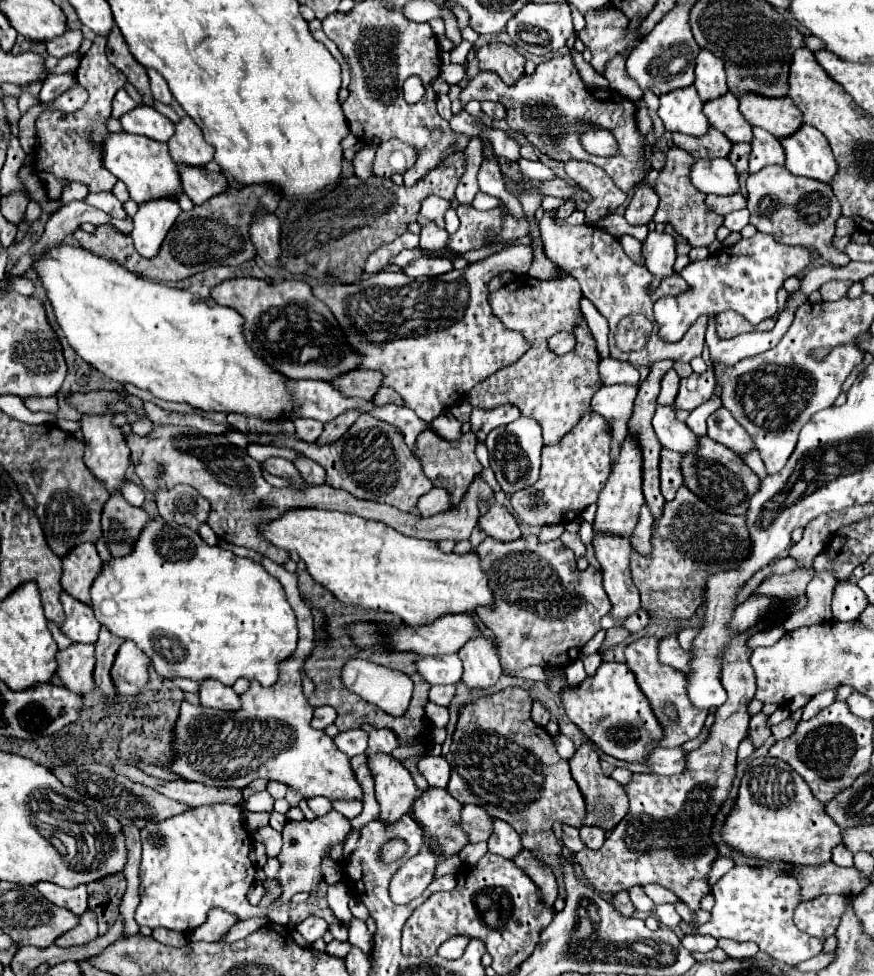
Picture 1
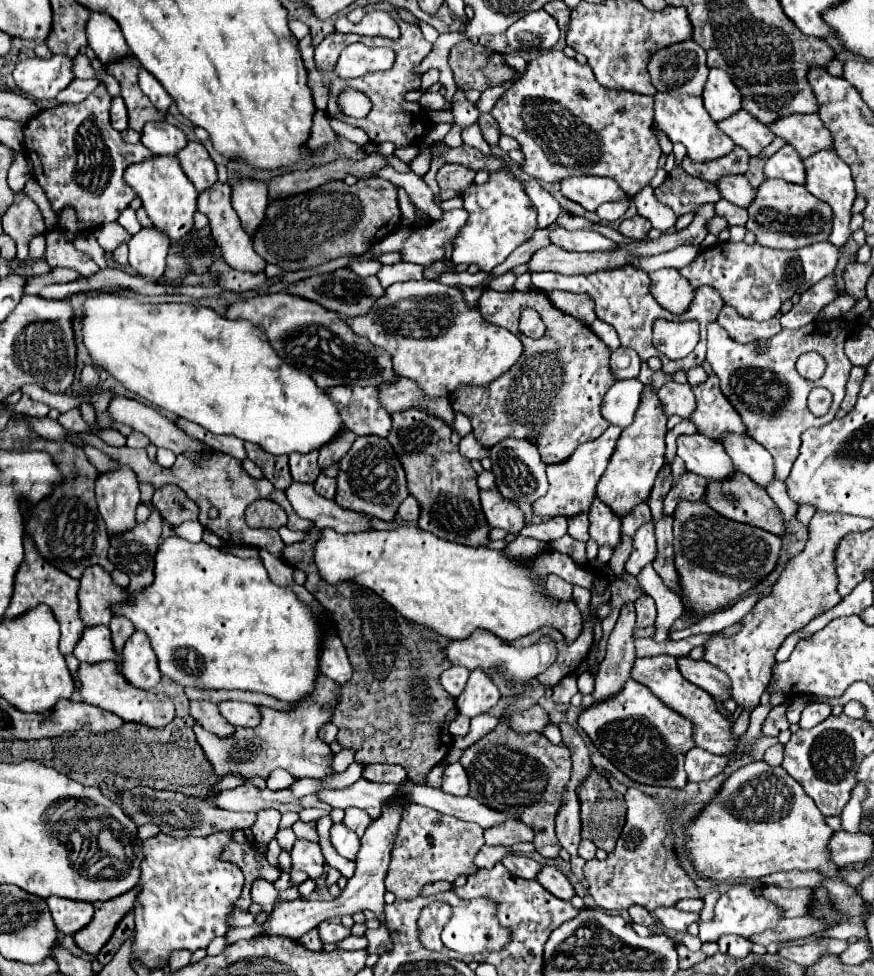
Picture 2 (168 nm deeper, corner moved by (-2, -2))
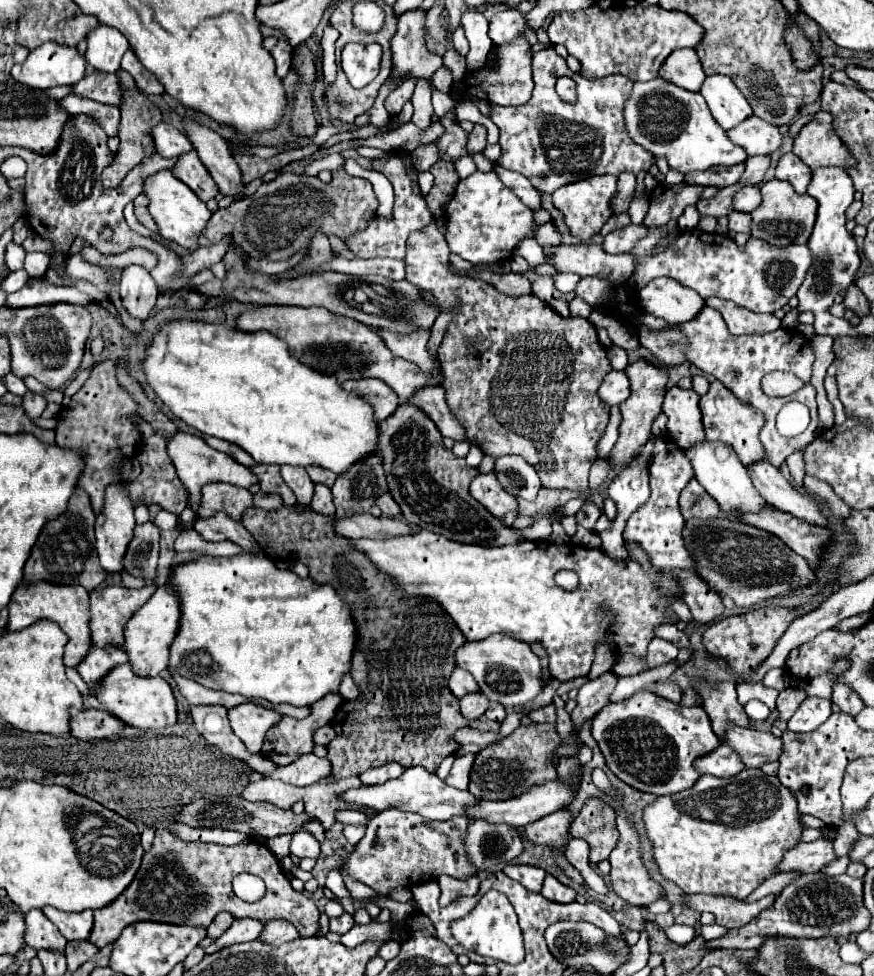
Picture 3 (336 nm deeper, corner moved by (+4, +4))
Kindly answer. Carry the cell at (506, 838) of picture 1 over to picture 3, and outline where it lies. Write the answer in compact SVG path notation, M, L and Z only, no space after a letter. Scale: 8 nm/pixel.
M506 865L506 867L504 867L504 873L506 873L510 879L520 881L526 889L530 889L530 891L534 891L534 893L540 893L542 881L544 881L544 875L546 875L544 869L534 867L534 865Z

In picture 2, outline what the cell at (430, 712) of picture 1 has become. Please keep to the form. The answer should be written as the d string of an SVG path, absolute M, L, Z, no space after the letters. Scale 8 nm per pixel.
M458 715L458 717L450 723L450 733L452 733L452 735L464 737L464 735L468 733L468 729L470 729L470 719L464 719L464 715Z

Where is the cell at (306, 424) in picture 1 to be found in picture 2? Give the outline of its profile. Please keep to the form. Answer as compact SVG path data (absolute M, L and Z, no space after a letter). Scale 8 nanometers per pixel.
M316 451L312 455L290 455L292 479L300 481L300 483L314 485L318 475L320 475L320 469L316 465L316 457L318 457Z

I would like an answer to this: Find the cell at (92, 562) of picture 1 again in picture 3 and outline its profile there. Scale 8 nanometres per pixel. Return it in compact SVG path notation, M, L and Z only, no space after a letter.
M104 587L90 591L90 635L96 645L122 645L126 621L150 599L156 587Z

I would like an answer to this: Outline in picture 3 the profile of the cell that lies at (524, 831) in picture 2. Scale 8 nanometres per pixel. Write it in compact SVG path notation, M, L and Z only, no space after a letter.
M558 811L558 813L552 813L552 815L546 815L530 825L522 825L518 827L518 835L530 843L544 843L544 845L554 845L554 857L556 857L556 863L566 871L568 877L572 877L576 883L584 885L584 879L582 875L560 855L560 847L564 843L564 837L568 833L568 827L570 827L570 811Z

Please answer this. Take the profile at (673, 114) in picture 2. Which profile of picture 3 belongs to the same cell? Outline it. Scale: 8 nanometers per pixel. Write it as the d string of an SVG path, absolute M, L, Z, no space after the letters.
M660 77L634 83L630 99L624 107L624 119L630 137L638 145L654 153L654 157L666 157L670 167L682 173L710 169L716 165L736 165L748 159L746 151L734 145L726 131L714 121L700 93L686 91Z

